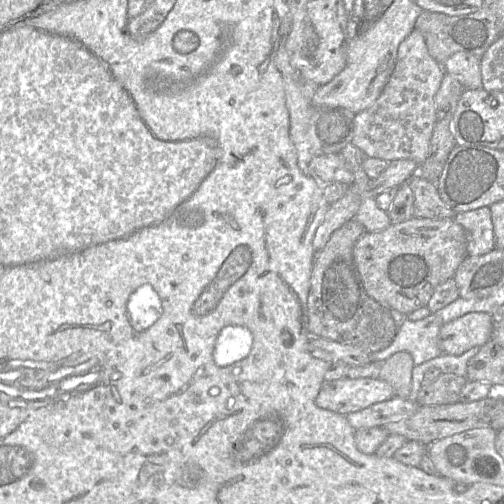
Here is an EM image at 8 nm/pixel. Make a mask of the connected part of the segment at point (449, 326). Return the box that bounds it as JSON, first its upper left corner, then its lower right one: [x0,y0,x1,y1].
[439,312,494,356]

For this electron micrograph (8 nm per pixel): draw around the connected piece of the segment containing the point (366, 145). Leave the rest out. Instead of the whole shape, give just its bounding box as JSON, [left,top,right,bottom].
[351,30,446,165]

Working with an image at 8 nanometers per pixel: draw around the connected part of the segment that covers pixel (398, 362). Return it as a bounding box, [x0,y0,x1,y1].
[378,352,414,399]

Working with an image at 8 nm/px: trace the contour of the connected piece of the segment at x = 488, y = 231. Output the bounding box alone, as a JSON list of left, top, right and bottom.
[454,207,496,256]

